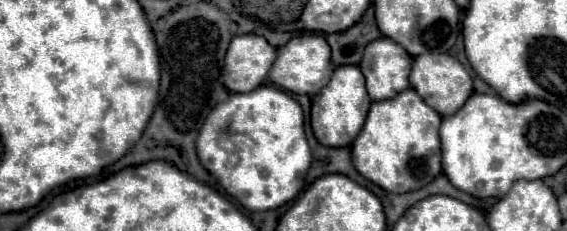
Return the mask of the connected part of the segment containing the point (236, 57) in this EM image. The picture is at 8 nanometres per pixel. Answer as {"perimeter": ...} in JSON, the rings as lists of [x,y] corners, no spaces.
{"perimeter":[[[233,37],[225,55],[221,80],[233,93],[247,93],[257,89],[265,81],[275,57],[277,51],[265,41],[265,37]]]}

